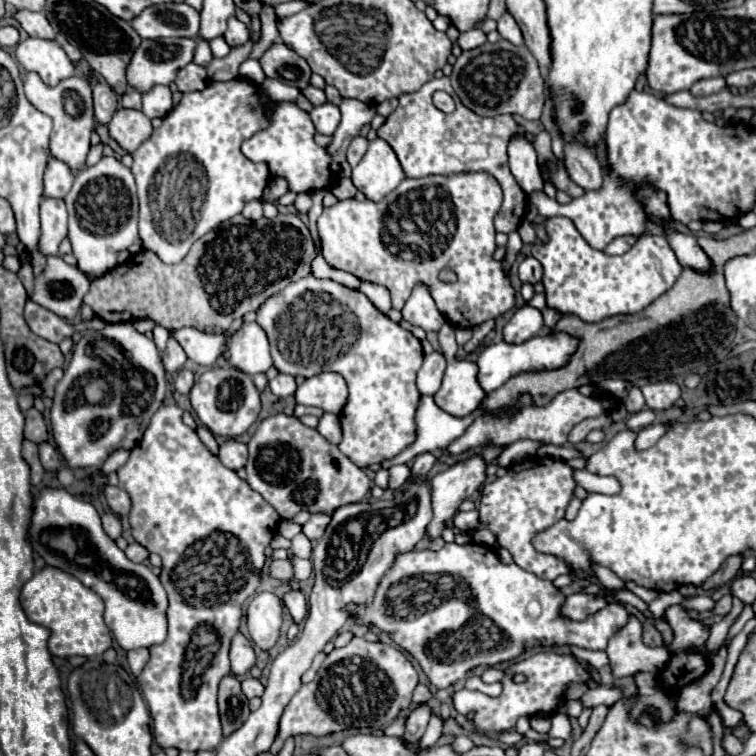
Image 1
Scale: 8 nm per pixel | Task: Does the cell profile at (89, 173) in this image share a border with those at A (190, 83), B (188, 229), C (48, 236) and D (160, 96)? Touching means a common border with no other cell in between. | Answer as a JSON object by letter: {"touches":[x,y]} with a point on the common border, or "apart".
{"A":"apart","B":{"touches":[138,203]},"C":{"touches":[67,217]},"D":"apart"}

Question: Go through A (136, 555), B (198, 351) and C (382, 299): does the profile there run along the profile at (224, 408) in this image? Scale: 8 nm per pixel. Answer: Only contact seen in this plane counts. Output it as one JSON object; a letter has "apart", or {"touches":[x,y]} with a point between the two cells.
{"A":"apart","B":{"touches":[211,367]},"C":"apart"}

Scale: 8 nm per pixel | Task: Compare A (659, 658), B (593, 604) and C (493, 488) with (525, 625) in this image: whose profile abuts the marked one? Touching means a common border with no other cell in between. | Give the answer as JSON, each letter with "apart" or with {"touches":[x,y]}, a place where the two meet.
{"A":{"touches":[616,630]},"B":{"touches":[578,620]},"C":{"touches":[532,572]}}

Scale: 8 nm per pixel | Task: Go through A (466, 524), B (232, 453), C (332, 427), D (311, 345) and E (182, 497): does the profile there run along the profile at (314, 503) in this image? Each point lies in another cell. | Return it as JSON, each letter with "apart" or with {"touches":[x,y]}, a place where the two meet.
{"A":"apart","B":{"touches":[247,453]},"C":{"touches":[325,437]},"D":{"touches":[348,458]},"E":{"touches":[263,499]}}

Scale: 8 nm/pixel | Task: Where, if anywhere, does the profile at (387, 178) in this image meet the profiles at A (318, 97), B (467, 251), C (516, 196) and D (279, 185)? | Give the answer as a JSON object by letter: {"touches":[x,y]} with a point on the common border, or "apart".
{"A":"apart","B":{"touches":[385,195]},"C":{"touches":[395,154]},"D":"apart"}

